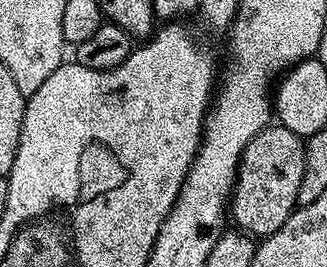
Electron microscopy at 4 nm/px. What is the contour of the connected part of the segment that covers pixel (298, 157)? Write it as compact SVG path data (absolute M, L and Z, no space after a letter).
M276 122L271 126L263 128L259 134L251 140L246 146L246 150L240 159L240 168L236 171L236 184L232 188L230 197L230 220L232 220L237 229L241 232L248 233L253 238L263 238L274 234L274 230L278 230L286 222L286 218L290 218L290 214L295 212L298 205L296 199L298 198L298 186L302 186L302 170L304 169L304 140L298 135L294 134L289 128L285 128L283 124Z

